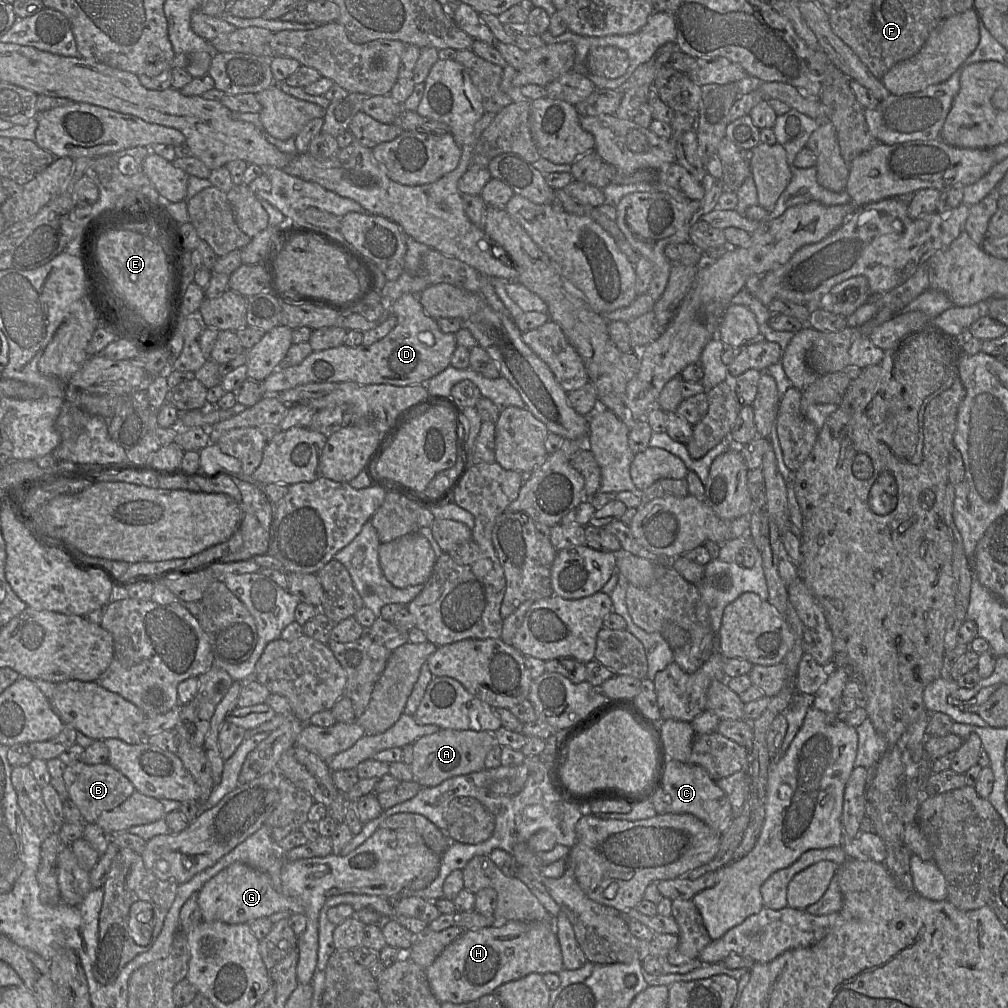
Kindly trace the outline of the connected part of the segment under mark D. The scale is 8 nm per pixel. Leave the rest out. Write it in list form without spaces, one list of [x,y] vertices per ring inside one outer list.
[[[402,295],[390,304],[389,313],[396,318],[396,326],[381,340],[369,346],[341,345],[313,351],[296,366],[278,367],[259,382],[263,396],[308,383],[355,382],[364,385],[410,386],[422,384],[450,366],[452,354],[458,346],[455,335],[440,330],[437,321],[424,311],[418,295]]]

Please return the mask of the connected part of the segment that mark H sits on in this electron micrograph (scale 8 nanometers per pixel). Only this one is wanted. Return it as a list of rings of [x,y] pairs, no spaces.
[[[508,921],[466,930],[425,969],[433,995],[440,1002],[462,1004],[492,994],[500,985],[531,973],[558,974],[564,969],[554,922]]]

